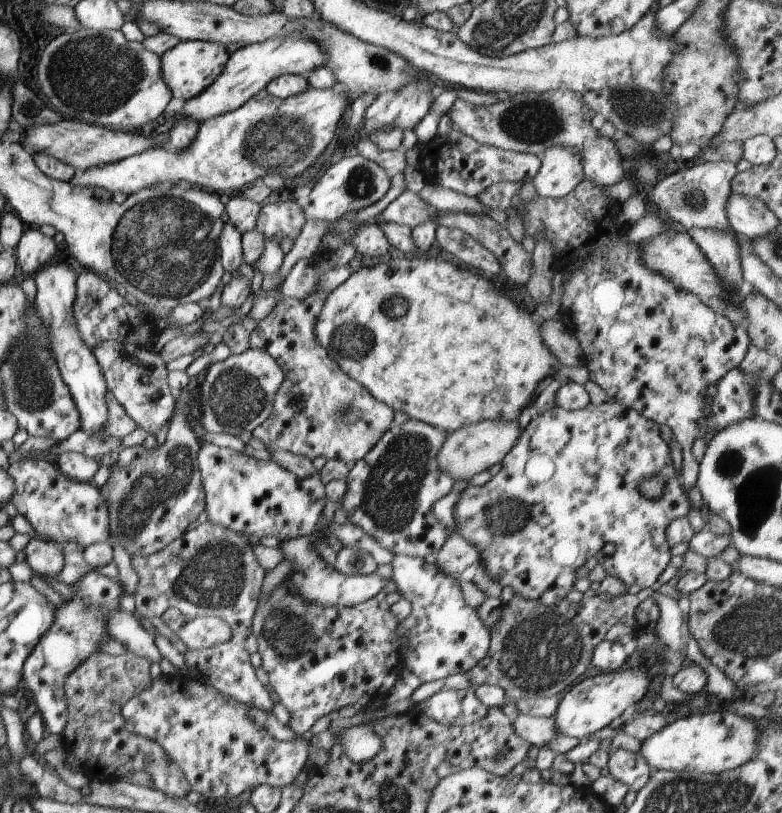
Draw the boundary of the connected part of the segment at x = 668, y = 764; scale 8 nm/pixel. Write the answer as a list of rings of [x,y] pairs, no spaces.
[[[710,709],[667,723],[641,741],[638,750],[647,766],[656,770],[671,770],[680,775],[724,773],[749,762],[757,754],[757,736],[760,736],[755,719],[738,716],[730,711]]]

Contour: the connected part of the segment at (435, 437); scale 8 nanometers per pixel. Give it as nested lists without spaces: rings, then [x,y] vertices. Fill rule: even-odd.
[[[407,419],[403,424],[391,424],[381,435],[375,446],[361,460],[356,460],[349,467],[345,476],[345,494],[340,501],[340,508],[347,513],[347,521],[359,526],[367,536],[371,536],[379,546],[393,555],[405,555],[424,558],[435,554],[447,538],[445,526],[437,522],[431,513],[431,507],[439,498],[449,494],[452,480],[441,470],[437,470],[435,454],[445,442],[446,432],[427,423]]]

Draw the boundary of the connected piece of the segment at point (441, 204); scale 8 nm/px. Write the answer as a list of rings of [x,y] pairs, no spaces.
[[[424,184],[418,194],[427,206],[435,208],[437,211],[449,210],[449,212],[466,212],[487,216],[487,207],[477,201],[477,197],[455,192],[439,184]]]

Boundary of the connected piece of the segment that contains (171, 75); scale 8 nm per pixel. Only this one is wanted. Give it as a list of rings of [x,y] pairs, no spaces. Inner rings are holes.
[[[179,41],[173,48],[166,50],[159,56],[159,68],[161,68],[161,80],[171,93],[171,98],[189,98],[197,96],[205,90],[218,74],[221,74],[229,54],[222,44],[207,41]]]

